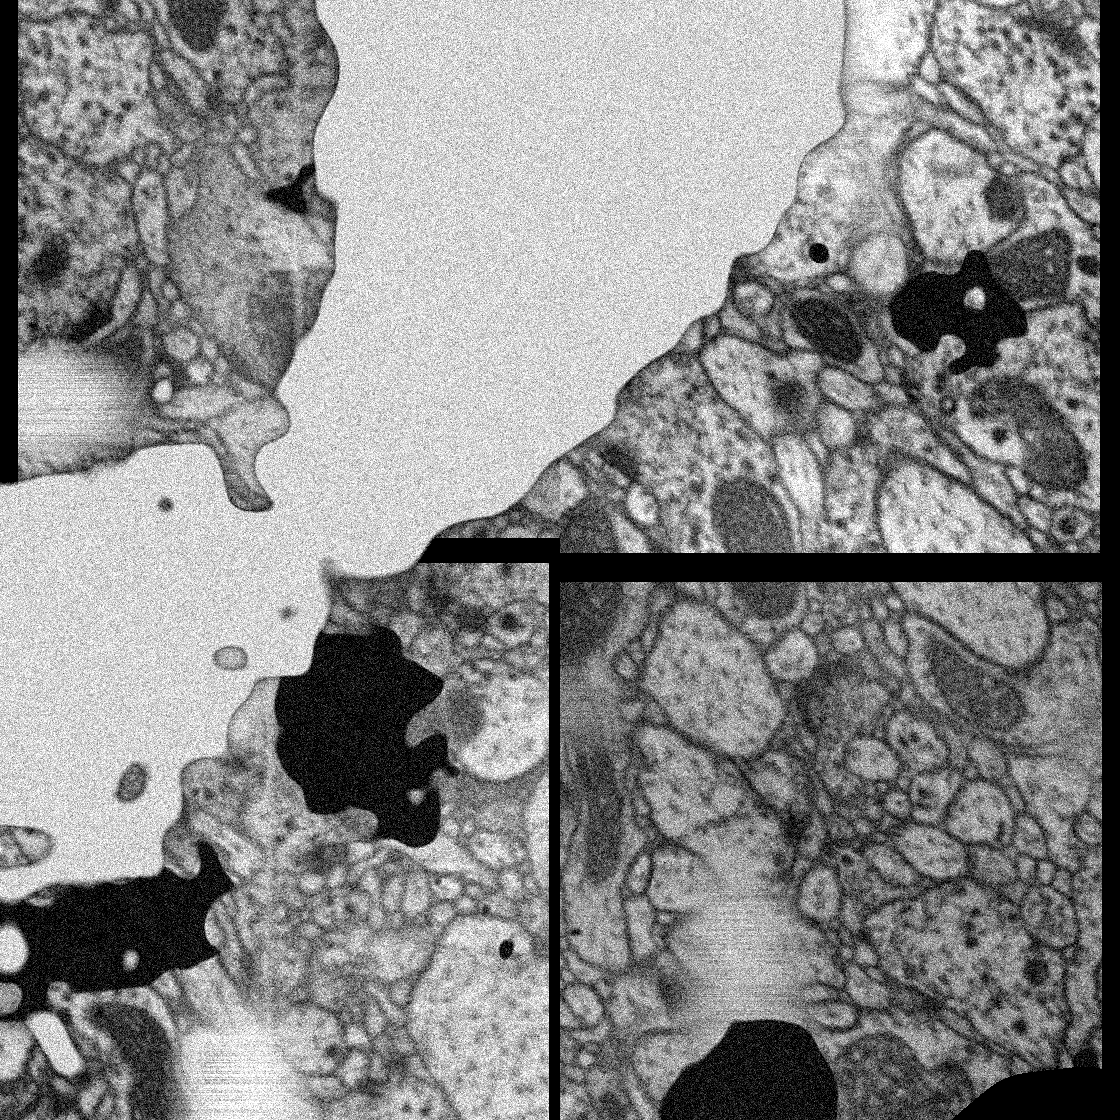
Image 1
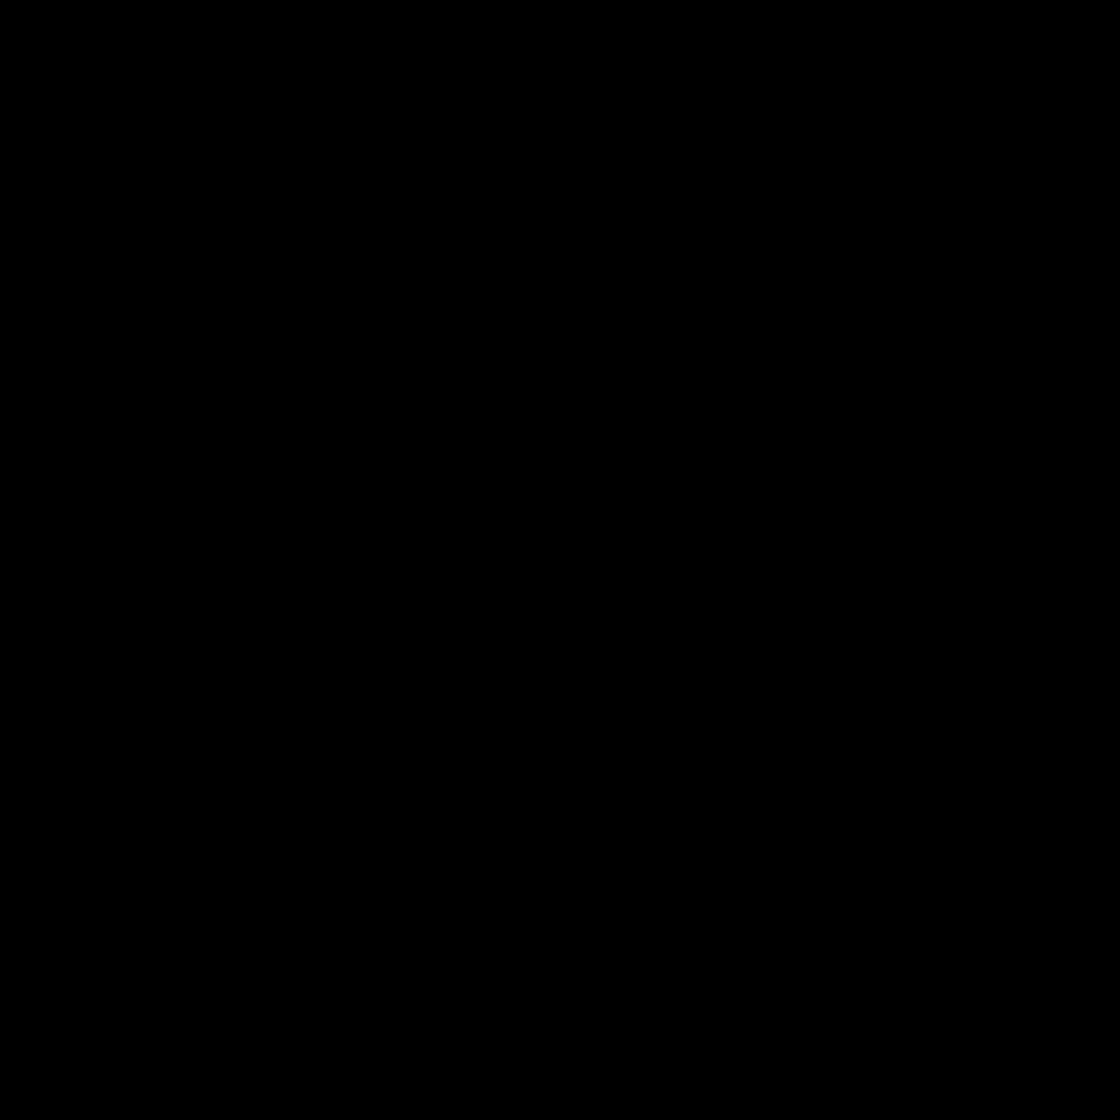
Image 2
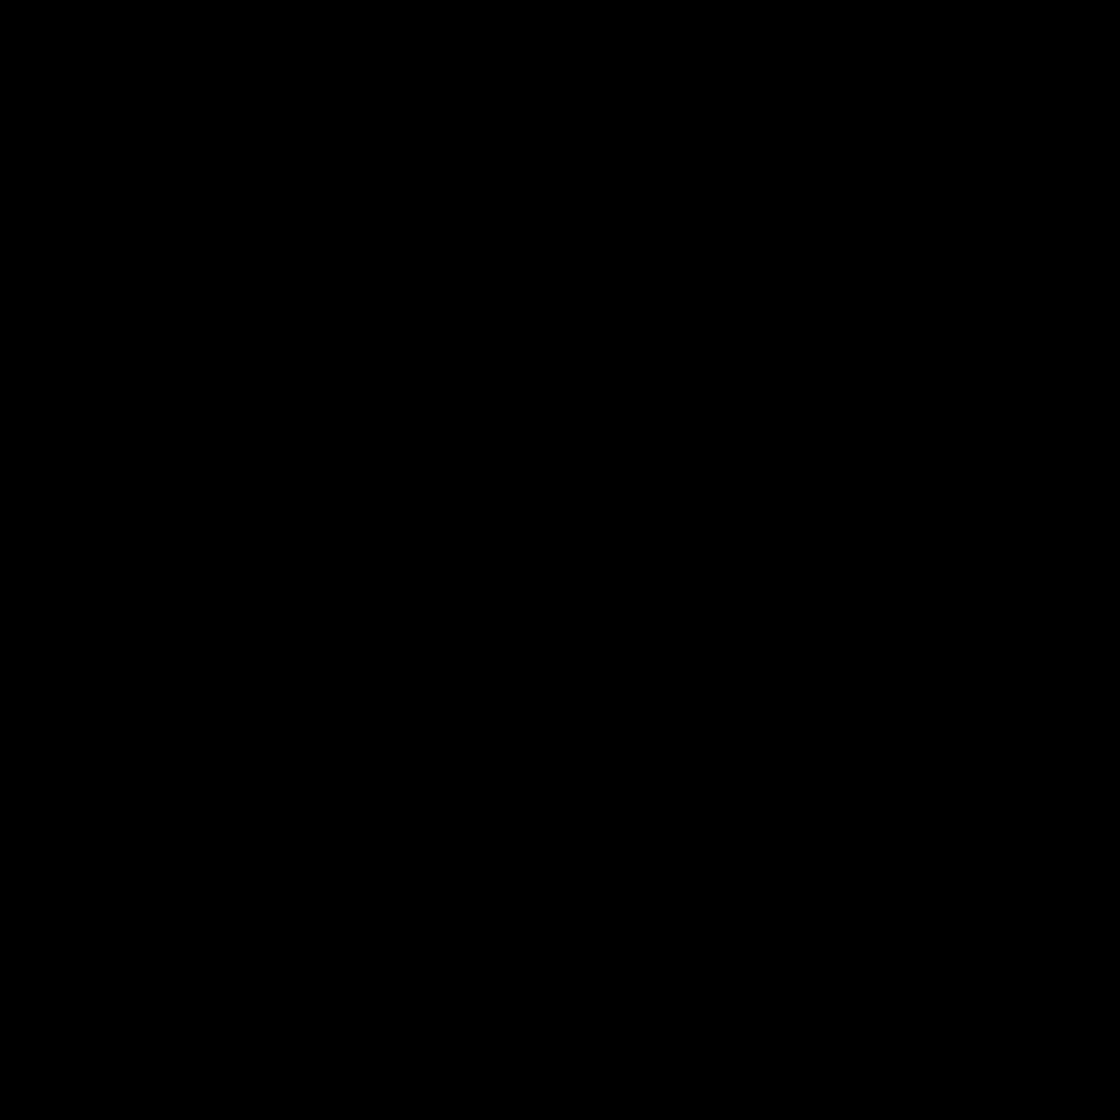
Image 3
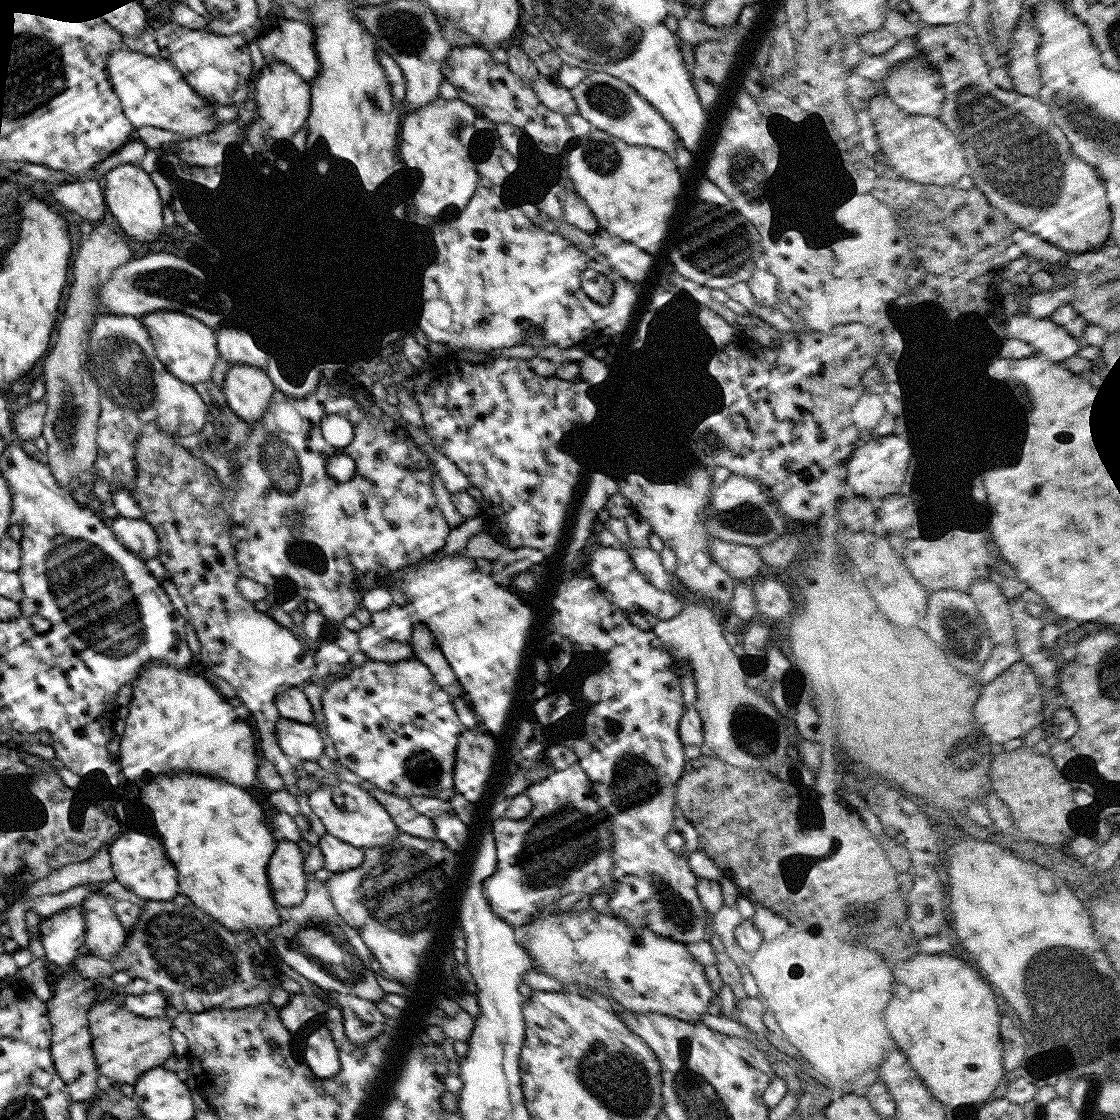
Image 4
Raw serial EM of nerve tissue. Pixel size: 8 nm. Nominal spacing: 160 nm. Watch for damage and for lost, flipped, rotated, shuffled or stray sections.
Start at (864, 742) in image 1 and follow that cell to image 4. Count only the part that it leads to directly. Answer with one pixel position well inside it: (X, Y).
(303, 742)

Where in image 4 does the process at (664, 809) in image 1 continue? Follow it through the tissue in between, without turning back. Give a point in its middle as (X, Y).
(215, 833)

